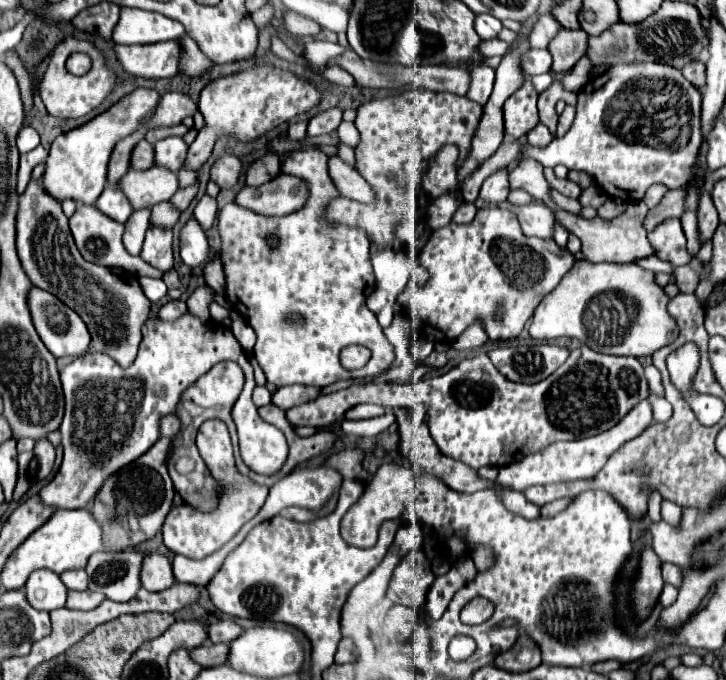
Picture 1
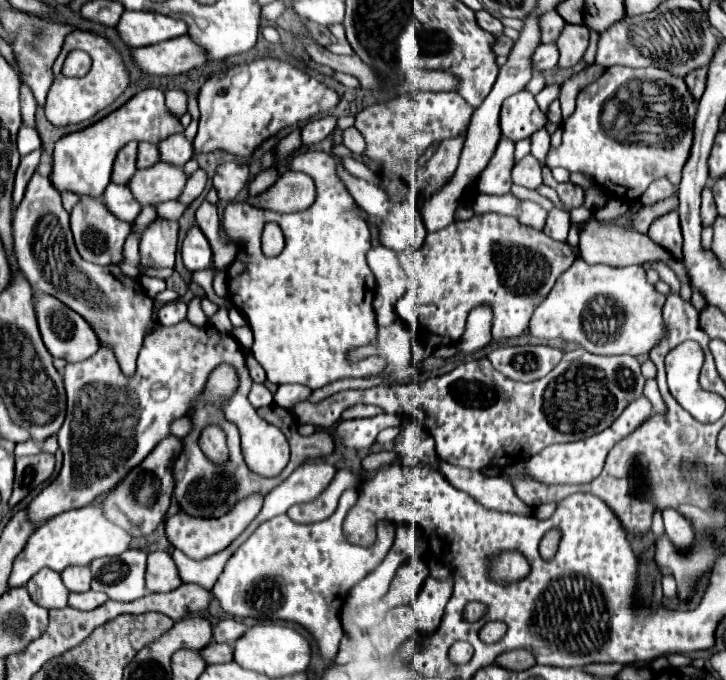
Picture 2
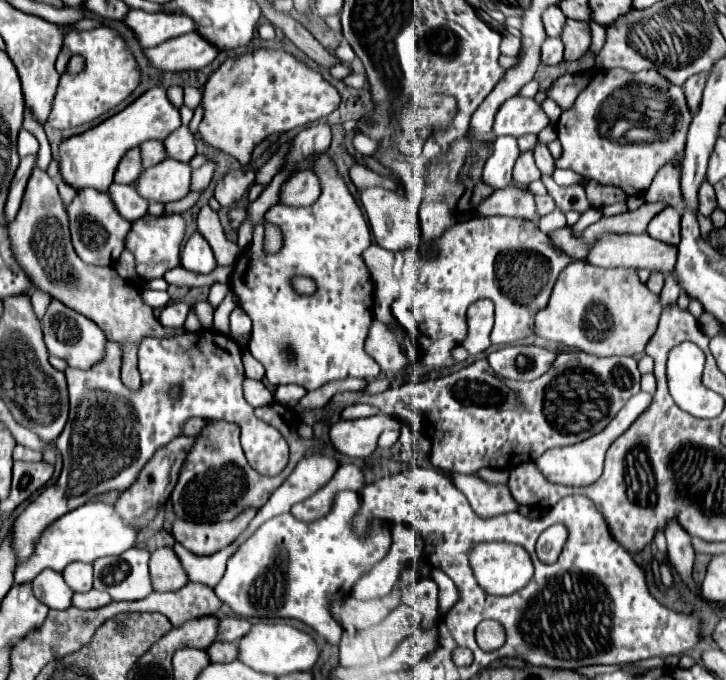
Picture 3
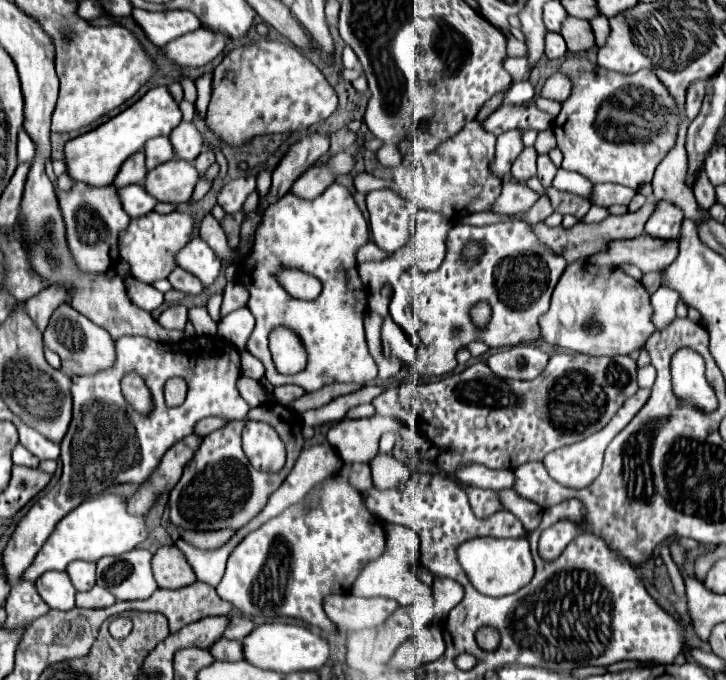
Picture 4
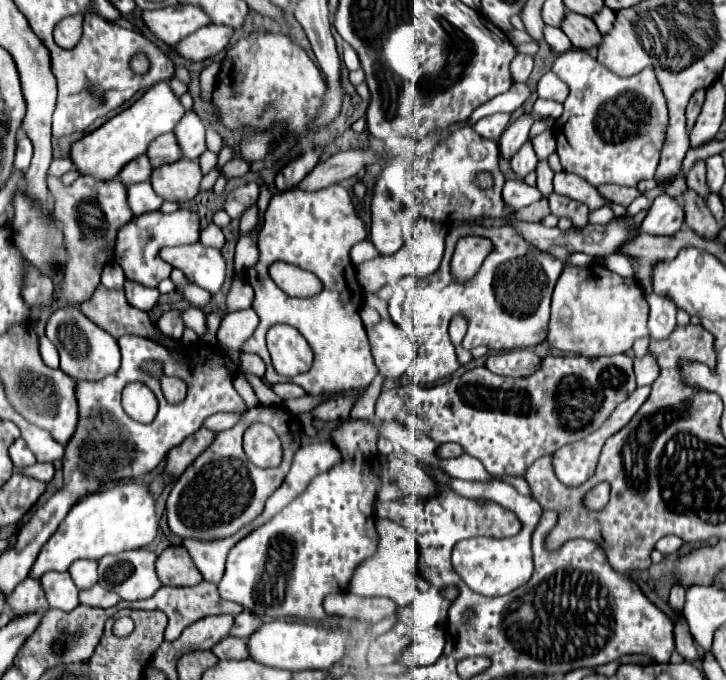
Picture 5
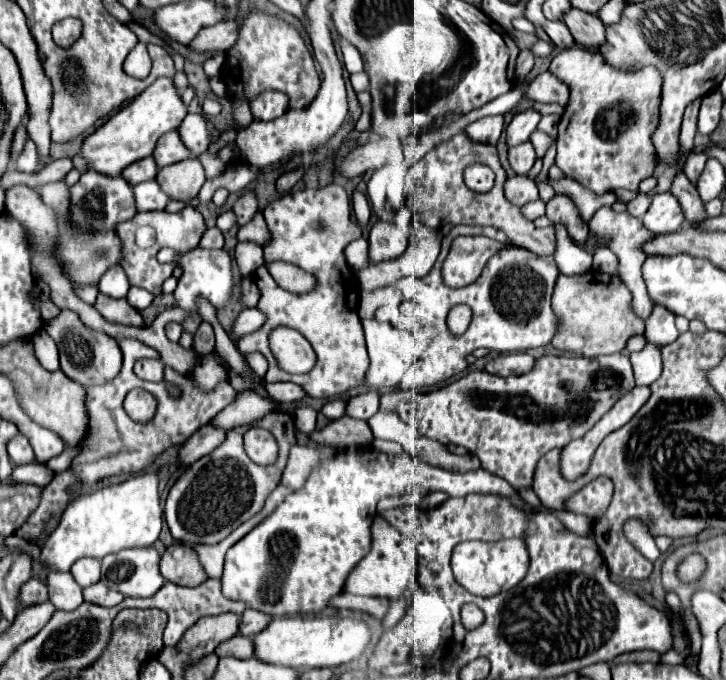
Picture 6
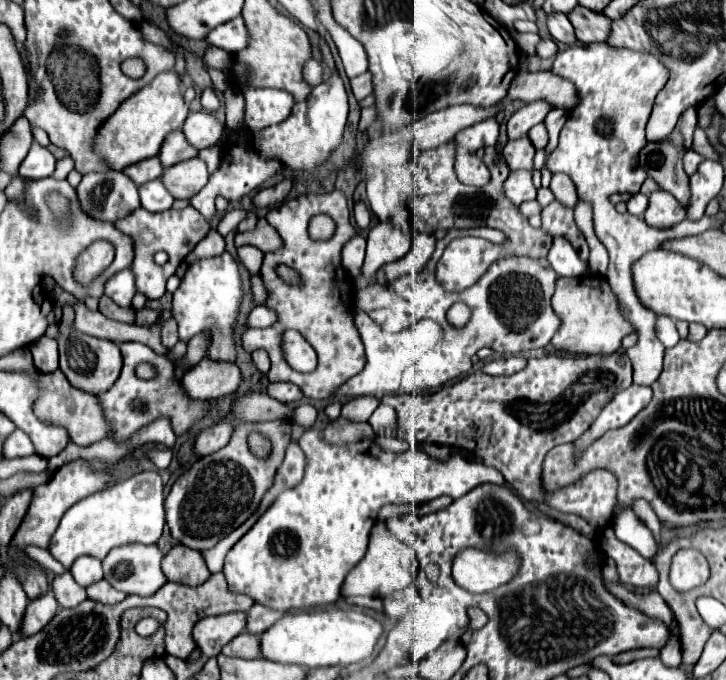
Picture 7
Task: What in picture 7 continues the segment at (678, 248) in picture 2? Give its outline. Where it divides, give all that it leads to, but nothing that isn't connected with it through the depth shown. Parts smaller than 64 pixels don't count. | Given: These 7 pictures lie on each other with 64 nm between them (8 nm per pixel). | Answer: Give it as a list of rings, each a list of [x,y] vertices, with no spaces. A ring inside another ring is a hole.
[[[664,190],[652,192],[648,210],[644,212],[644,220],[648,226],[672,228],[684,218],[686,218],[686,210],[680,208],[680,204],[676,204],[676,198],[670,192],[664,192]]]

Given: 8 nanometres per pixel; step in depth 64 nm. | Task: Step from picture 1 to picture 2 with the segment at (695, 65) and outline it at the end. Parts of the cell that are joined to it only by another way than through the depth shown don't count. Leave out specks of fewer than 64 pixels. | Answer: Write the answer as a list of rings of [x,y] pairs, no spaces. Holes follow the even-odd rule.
[[[696,68],[696,70],[688,72],[688,76],[684,80],[686,80],[692,96],[696,96],[696,100],[700,100],[704,86],[706,86],[706,68]]]

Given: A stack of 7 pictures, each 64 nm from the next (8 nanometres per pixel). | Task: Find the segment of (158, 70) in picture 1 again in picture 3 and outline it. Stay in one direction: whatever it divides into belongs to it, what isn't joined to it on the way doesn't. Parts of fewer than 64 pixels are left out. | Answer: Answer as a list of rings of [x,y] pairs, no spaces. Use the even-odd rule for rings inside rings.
[[[188,32],[184,36],[166,40],[160,46],[144,50],[150,66],[162,72],[184,72],[198,70],[216,58],[218,50],[208,44],[200,34]]]

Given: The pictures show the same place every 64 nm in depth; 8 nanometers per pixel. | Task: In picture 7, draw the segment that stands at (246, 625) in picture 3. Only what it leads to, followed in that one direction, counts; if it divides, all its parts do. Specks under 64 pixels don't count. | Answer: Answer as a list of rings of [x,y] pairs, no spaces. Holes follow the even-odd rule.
[[[254,604],[248,612],[246,612],[246,630],[250,634],[262,634],[266,632],[282,614],[274,612],[270,608],[262,608],[260,604]]]

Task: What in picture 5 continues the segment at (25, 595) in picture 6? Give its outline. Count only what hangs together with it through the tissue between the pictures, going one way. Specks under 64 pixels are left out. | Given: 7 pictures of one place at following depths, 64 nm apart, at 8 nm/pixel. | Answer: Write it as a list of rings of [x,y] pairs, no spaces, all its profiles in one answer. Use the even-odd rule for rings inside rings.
[[[38,580],[20,582],[14,588],[14,592],[8,596],[6,602],[14,616],[26,616],[26,614],[48,610],[48,602],[44,598],[44,592],[42,592]]]

